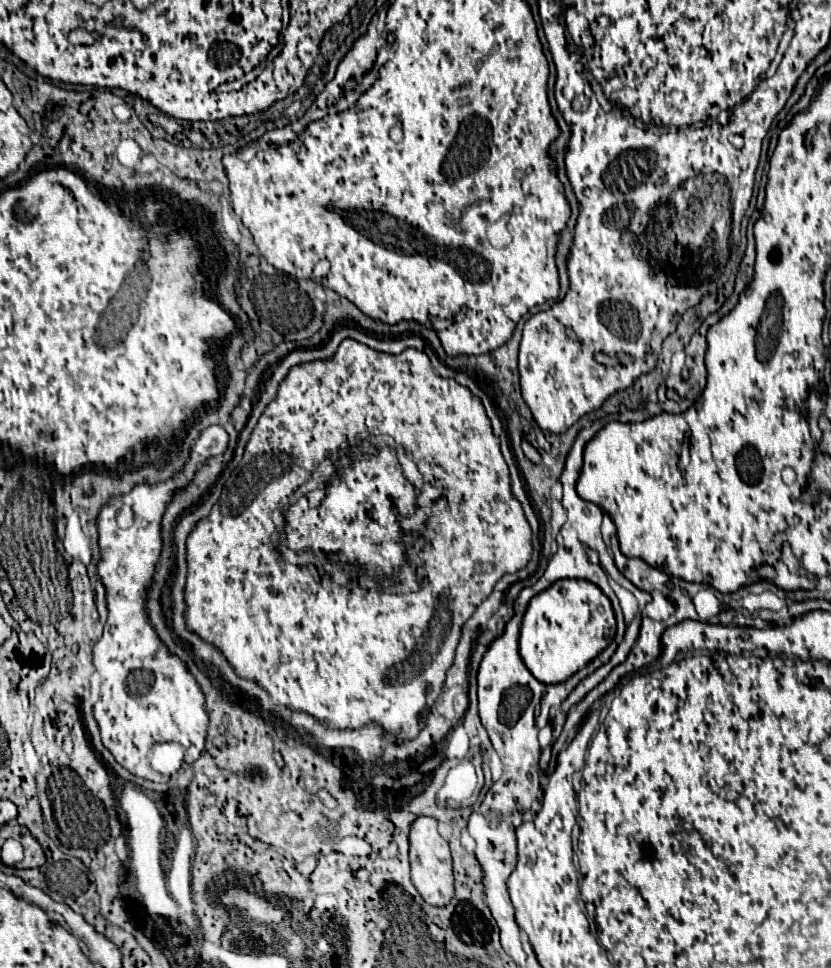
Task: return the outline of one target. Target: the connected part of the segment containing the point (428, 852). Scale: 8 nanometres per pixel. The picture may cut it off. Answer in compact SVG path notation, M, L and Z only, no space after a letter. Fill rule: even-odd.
M417 816L411 822L409 830L409 860L411 860L411 882L433 906L445 906L453 898L453 870L451 870L451 852L449 842L439 834L437 820L431 816Z

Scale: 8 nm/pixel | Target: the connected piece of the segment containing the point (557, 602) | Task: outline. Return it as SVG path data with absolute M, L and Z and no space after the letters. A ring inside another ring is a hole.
M557 580L533 596L527 606L519 636L521 658L537 680L559 684L605 650L615 630L611 602L595 584L587 580Z

